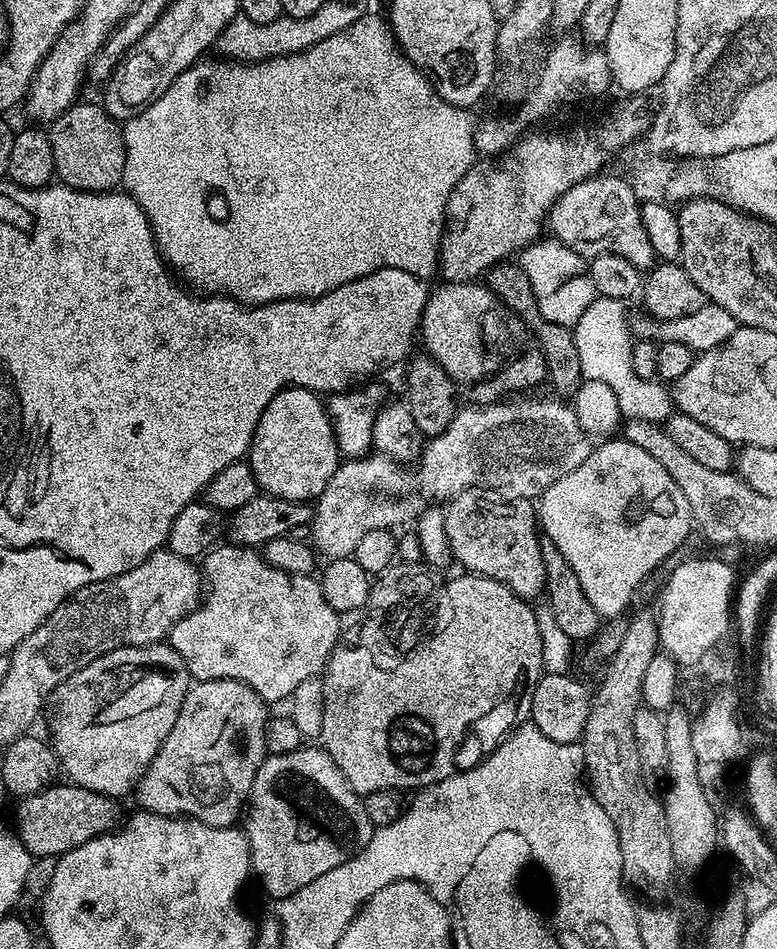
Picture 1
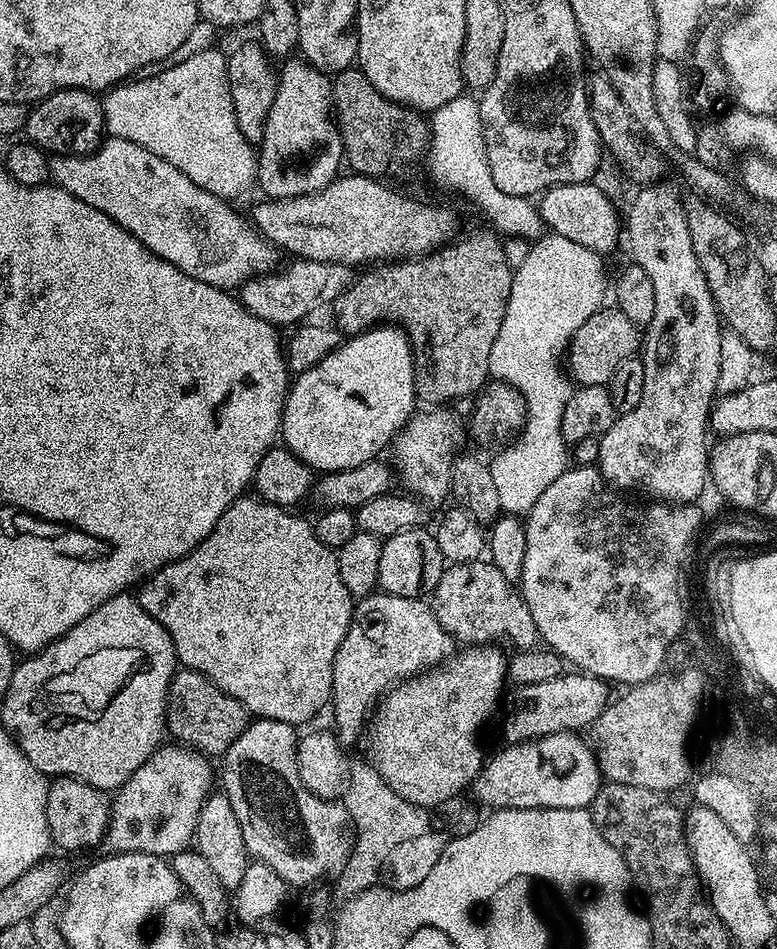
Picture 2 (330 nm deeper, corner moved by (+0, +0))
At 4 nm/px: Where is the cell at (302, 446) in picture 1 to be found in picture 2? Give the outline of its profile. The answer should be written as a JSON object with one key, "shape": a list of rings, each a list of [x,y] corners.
{"shape":[[[377,326],[347,337],[339,348],[328,352],[326,358],[291,381],[288,397],[284,400],[284,418],[280,421],[279,435],[284,436],[283,447],[317,473],[350,470],[377,459],[380,451],[391,445],[393,436],[417,408],[412,343],[408,341],[408,335],[395,326]]]}

